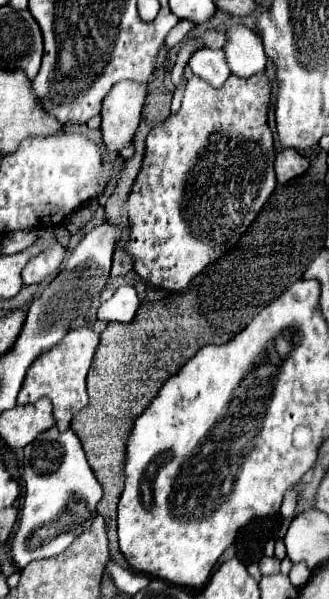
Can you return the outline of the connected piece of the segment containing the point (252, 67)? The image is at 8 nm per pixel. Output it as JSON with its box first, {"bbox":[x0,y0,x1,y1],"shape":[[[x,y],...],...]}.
{"bbox":[226,24,266,76],"shape":[[[232,24],[226,30],[226,46],[230,70],[238,76],[252,76],[266,68],[266,54],[262,40],[256,32],[246,26]]]}

